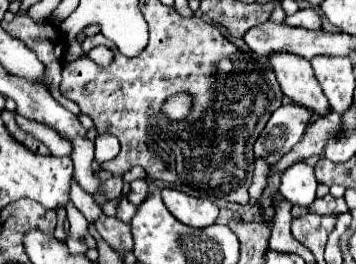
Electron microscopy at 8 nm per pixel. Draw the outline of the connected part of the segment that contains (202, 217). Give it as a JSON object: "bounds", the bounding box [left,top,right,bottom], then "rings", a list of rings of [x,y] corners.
{"bounds":[162,189,218,229],"rings":[[[162,189],[162,199],[168,211],[188,227],[204,229],[218,219],[218,207],[210,199],[198,199],[176,189]]]}

